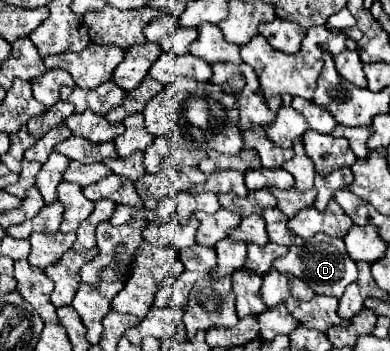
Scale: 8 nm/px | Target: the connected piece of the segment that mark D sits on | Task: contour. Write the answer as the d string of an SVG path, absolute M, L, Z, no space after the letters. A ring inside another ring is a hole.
M326 237L320 243L320 247L316 247L316 249L310 249L310 245L304 245L304 247L290 245L288 247L288 253L284 257L274 259L274 269L282 271L282 273L292 273L292 275L304 279L318 295L334 295L338 299L342 297L344 289L358 275L356 263L348 257L346 247L344 247L344 241L338 239L338 237ZM334 291L340 291L340 293L334 293Z

